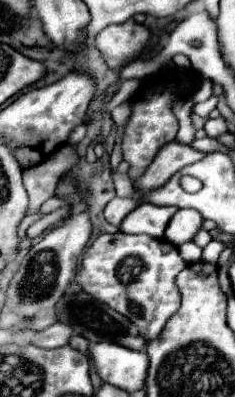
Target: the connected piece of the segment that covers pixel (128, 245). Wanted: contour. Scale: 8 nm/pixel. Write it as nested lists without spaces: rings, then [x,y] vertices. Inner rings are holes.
[[[119,231],[113,235],[99,235],[91,243],[83,255],[75,281],[91,297],[107,303],[123,317],[129,317],[129,321],[137,325],[141,337],[151,343],[159,337],[167,319],[179,309],[181,297],[175,285],[175,277],[185,267],[187,263],[179,257],[177,247],[171,243],[153,239],[149,235],[127,235]]]

